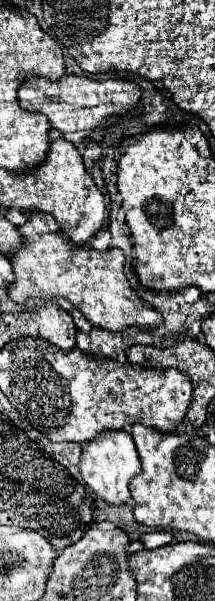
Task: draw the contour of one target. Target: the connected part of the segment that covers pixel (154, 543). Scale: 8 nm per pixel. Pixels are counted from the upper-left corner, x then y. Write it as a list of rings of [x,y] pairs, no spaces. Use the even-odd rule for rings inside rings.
[[[166,531],[144,533],[144,535],[140,535],[138,541],[144,545],[144,549],[156,549],[156,547],[162,547],[162,545],[172,543],[172,533],[166,533]]]

